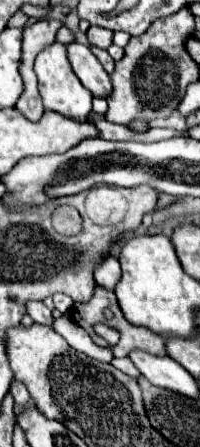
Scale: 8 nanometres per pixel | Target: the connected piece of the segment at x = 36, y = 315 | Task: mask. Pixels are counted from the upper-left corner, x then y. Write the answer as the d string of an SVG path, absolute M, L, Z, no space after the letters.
M29 301L27 303L27 311L29 311L29 315L33 317L35 323L41 323L41 325L49 325L51 327L53 321L55 321L51 309L47 309L45 303L41 303L41 301Z

